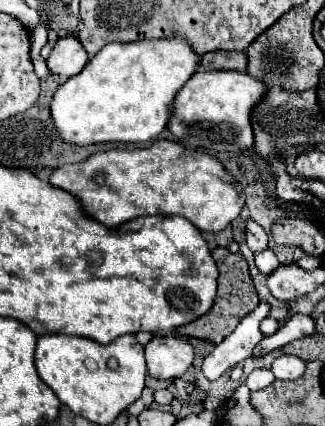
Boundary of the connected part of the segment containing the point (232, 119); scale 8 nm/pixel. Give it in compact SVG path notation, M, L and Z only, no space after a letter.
M197 71L177 93L175 103L173 103L173 117L167 125L167 129L183 139L189 135L189 141L195 143L201 149L207 151L217 151L217 153L245 153L253 149L253 127L251 127L251 111L261 103L265 97L267 87L253 79L251 75L243 71Z

